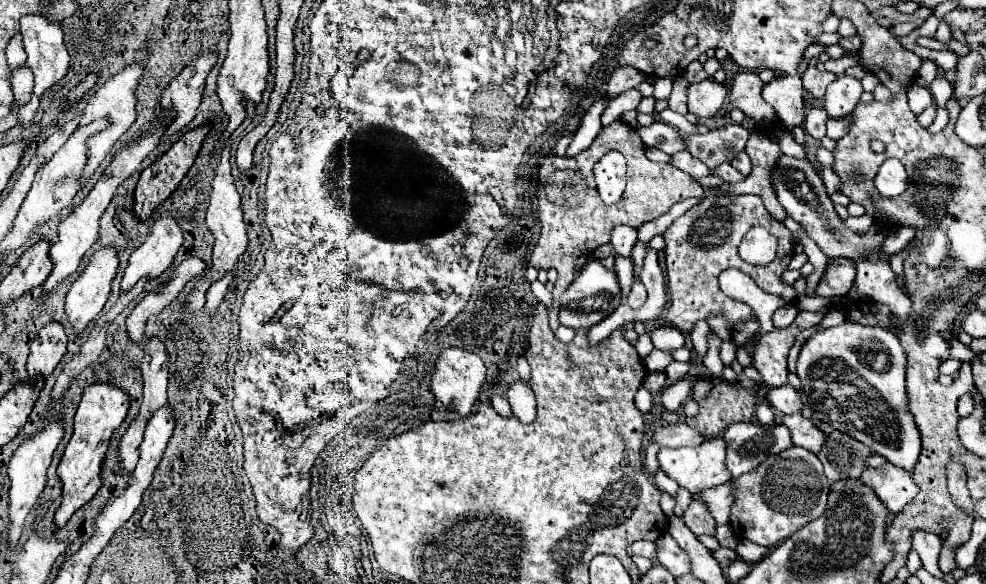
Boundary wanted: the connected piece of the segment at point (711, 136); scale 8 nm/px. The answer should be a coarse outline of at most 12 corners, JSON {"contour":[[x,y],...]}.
{"contour":[[731,123],[705,135],[685,135],[693,157],[709,169],[733,161],[749,131]]}

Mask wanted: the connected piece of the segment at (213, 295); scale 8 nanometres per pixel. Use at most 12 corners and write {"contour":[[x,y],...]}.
{"contour":[[233,273],[223,275],[211,285],[205,303],[207,317],[215,317],[219,303],[223,301]]}

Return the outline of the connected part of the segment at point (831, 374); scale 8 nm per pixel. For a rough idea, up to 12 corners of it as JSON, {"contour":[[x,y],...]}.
{"contour":[[845,321],[797,357],[813,417],[911,471],[893,331]]}

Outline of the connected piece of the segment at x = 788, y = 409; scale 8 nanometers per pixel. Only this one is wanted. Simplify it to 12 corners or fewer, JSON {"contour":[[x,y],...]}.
{"contour":[[781,385],[767,393],[767,401],[783,415],[803,409],[799,391]]}

